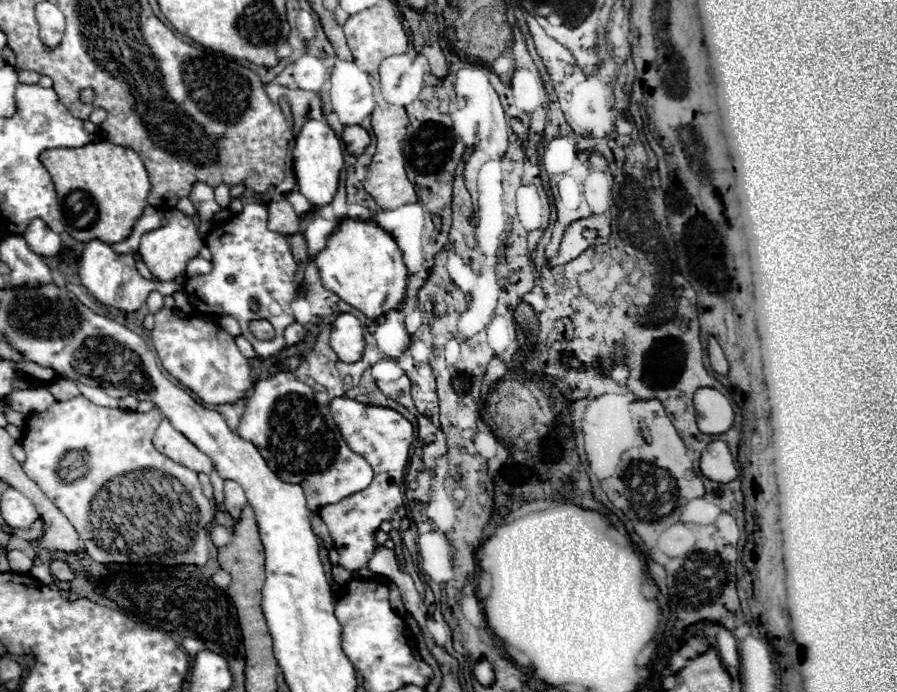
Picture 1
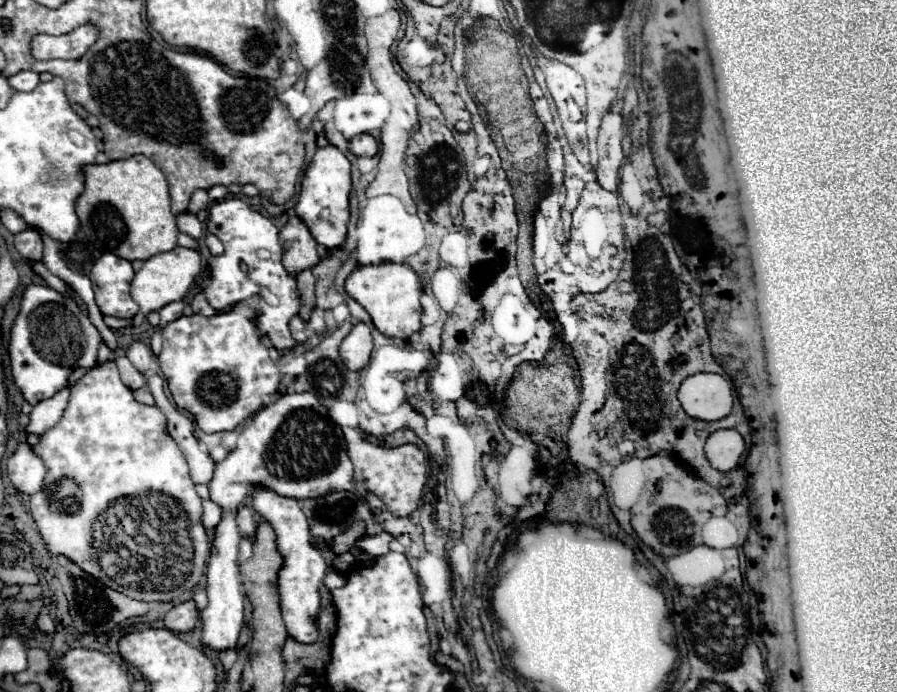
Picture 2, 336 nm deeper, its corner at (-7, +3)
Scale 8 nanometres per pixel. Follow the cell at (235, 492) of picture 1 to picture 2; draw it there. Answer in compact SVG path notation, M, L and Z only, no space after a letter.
M243 506L237 510L237 528L239 534L243 538L253 538L255 530L257 530L257 522L255 522L255 512L249 506Z

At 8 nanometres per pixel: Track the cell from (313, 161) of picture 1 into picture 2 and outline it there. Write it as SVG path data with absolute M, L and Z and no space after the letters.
M335 146L319 148L303 176L301 194L295 204L295 214L299 220L305 222L311 236L327 250L341 248L345 242L349 222L349 192L351 192L349 160Z

